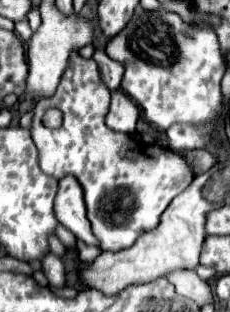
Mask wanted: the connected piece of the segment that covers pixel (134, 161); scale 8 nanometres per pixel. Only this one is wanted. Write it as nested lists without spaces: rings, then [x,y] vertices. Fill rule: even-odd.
[[[73,52],[73,60],[69,60],[69,68],[63,72],[57,92],[37,102],[33,108],[31,136],[39,150],[39,166],[45,174],[53,178],[73,174],[79,180],[85,192],[85,204],[89,200],[87,218],[99,240],[99,248],[117,252],[129,248],[143,232],[153,230],[157,218],[165,212],[169,202],[191,184],[195,174],[173,150],[151,146],[135,136],[109,130],[105,126],[109,96],[109,88],[99,76],[97,62],[93,58],[85,60],[79,52]],[[45,108],[59,108],[63,112],[63,126],[59,130],[41,124]]]

